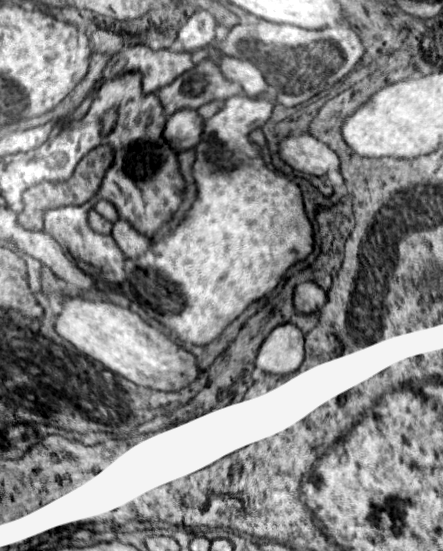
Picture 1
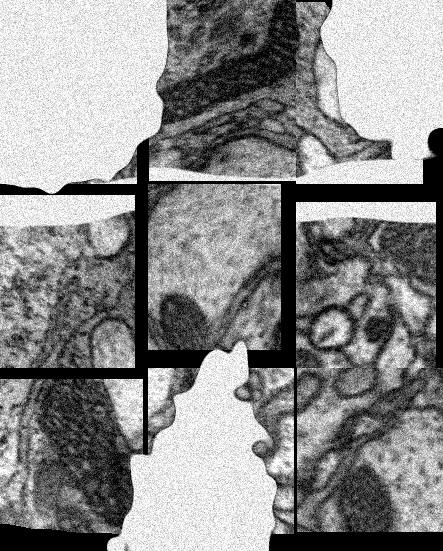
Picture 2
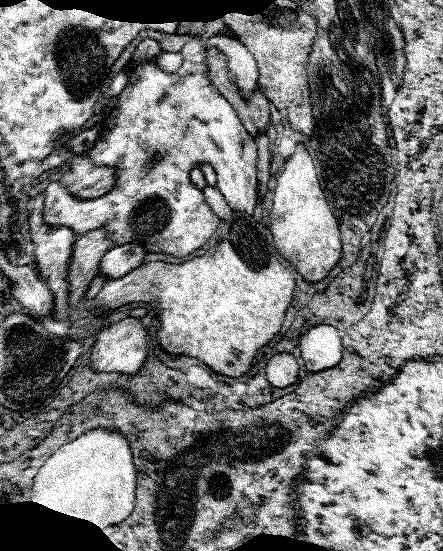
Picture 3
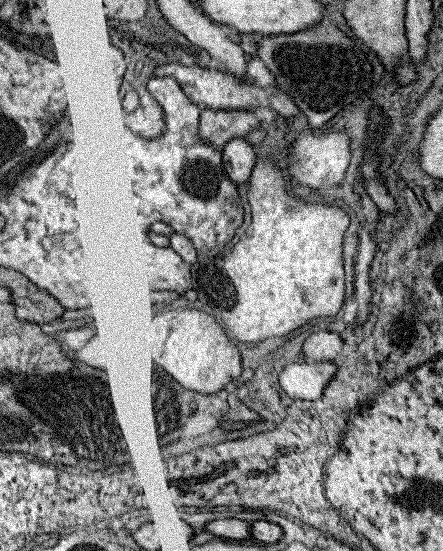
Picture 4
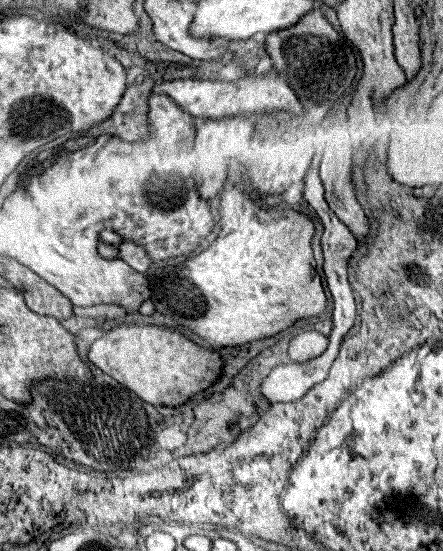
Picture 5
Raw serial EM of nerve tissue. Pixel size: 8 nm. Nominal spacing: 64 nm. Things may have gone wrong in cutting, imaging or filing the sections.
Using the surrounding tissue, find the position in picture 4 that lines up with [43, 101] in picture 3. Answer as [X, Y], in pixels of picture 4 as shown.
[13, 95]

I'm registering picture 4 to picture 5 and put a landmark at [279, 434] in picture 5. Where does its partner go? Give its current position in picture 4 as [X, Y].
[309, 430]

